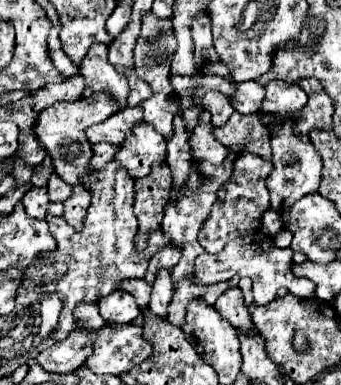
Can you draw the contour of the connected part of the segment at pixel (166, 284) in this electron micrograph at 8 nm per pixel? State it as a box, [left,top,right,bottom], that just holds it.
[148,268,174,316]

